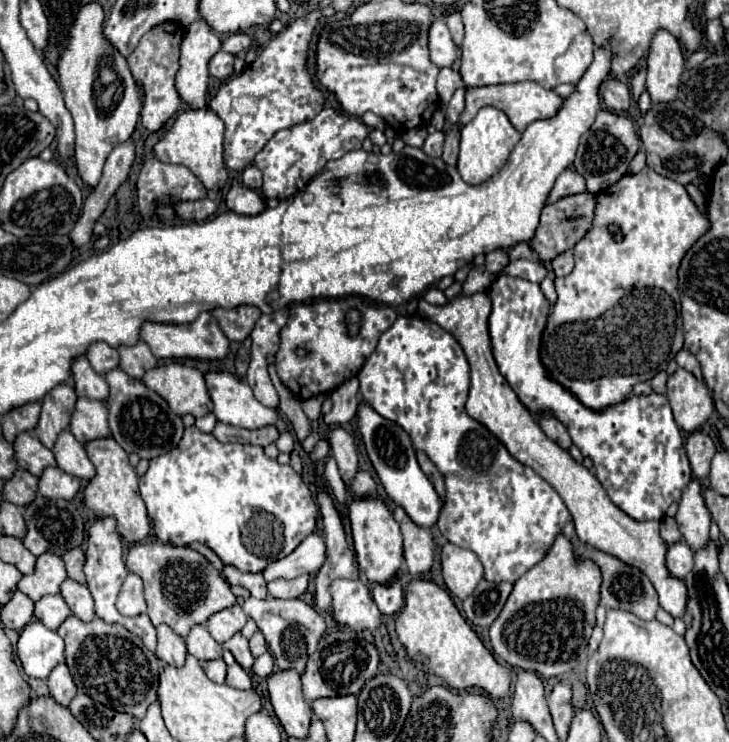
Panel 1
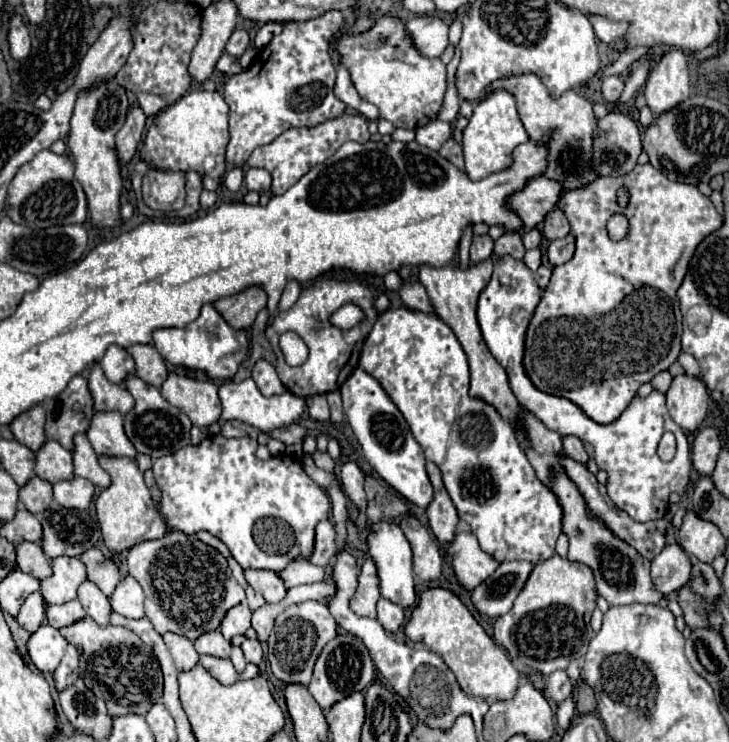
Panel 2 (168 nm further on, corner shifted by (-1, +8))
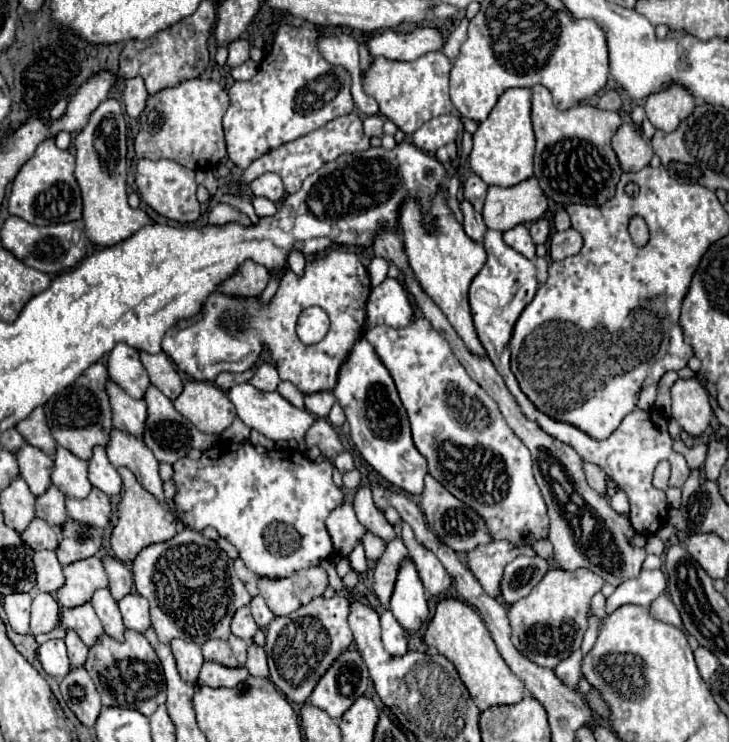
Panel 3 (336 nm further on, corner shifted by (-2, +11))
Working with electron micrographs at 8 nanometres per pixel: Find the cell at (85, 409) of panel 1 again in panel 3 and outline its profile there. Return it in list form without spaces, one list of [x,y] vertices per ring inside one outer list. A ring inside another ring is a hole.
[[[121,430],[111,432],[111,442],[107,444],[107,456],[113,466],[129,468],[141,486],[151,492],[161,504],[165,504],[163,496],[163,480],[159,476],[159,462],[153,452],[135,436],[129,436]]]

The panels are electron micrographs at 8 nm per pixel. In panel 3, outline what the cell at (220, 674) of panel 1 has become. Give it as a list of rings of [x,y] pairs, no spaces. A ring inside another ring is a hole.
[[[205,662],[199,674],[199,686],[209,686],[209,688],[235,688],[243,680],[247,680],[249,672],[245,666],[241,668],[227,668],[217,662]]]

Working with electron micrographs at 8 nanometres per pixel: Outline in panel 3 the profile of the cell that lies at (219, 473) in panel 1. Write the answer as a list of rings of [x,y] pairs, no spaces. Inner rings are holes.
[[[217,442],[199,460],[185,456],[173,468],[179,518],[199,532],[213,526],[239,550],[255,576],[279,580],[333,558],[325,518],[343,502],[345,494],[333,484],[331,460],[313,462],[299,450],[259,454],[251,442]]]

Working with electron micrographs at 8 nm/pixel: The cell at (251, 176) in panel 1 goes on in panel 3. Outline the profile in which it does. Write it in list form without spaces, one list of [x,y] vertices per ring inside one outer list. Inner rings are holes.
[[[267,172],[267,174],[259,176],[257,180],[253,180],[251,182],[251,192],[255,196],[263,196],[263,198],[271,200],[273,204],[281,204],[281,200],[287,196],[281,178],[273,172]]]

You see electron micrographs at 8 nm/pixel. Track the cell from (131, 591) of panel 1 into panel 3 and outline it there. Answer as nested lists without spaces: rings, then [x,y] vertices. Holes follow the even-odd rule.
[[[127,594],[123,600],[119,600],[119,610],[123,614],[125,628],[135,630],[135,632],[145,632],[151,628],[151,618],[149,618],[149,604],[143,596],[139,594]]]

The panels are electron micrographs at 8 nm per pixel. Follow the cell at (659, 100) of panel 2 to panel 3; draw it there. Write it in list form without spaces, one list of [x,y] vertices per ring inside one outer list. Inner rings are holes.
[[[677,84],[661,90],[659,94],[649,96],[645,102],[647,120],[657,130],[663,132],[673,132],[675,128],[679,128],[679,124],[687,116],[691,116],[693,108],[695,108],[693,96]]]

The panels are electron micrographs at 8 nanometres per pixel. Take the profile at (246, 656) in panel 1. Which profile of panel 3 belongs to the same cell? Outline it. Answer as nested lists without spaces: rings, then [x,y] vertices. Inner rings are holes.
[[[251,644],[249,652],[247,652],[247,662],[245,668],[249,670],[251,676],[263,676],[269,678],[269,668],[267,668],[267,654],[261,646]]]

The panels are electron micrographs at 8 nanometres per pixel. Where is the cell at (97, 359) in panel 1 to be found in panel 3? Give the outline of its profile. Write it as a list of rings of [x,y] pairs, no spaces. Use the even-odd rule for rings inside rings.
[[[117,344],[113,348],[107,360],[107,368],[111,380],[121,386],[131,398],[143,398],[145,390],[151,386],[147,370],[139,360],[139,350],[127,344]]]

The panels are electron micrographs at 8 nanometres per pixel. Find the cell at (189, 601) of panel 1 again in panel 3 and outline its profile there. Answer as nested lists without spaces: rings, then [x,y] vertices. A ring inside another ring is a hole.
[[[183,528],[167,542],[143,548],[133,560],[133,582],[151,606],[151,622],[163,644],[173,638],[199,646],[213,638],[227,640],[233,614],[251,600],[227,552],[193,528]]]

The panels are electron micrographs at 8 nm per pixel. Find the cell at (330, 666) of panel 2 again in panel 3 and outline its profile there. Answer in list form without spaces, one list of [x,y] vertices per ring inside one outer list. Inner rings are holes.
[[[349,648],[319,680],[309,698],[309,704],[327,712],[333,720],[339,722],[347,708],[351,708],[351,704],[365,694],[367,682],[369,672],[361,654],[355,648]]]

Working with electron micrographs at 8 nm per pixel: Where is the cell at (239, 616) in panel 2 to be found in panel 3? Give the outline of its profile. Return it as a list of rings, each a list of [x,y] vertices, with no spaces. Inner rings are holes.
[[[243,606],[235,612],[233,622],[231,622],[231,632],[243,640],[251,640],[255,636],[255,632],[259,630],[259,626],[255,624],[249,606]]]

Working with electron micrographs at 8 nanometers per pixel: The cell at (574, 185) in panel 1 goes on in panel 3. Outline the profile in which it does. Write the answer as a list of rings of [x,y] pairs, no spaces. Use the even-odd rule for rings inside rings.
[[[529,178],[511,188],[489,186],[483,208],[483,220],[487,228],[511,230],[523,222],[535,222],[543,218],[547,210],[547,198],[535,178]]]

